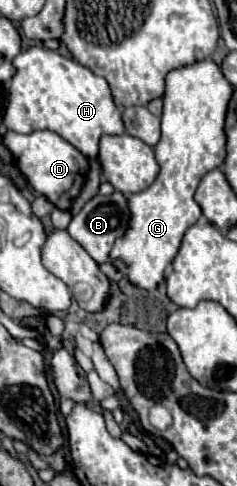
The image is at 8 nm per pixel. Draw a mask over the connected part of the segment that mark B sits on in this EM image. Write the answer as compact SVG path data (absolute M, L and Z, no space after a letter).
M115 191L113 195L95 195L93 199L89 199L85 207L71 219L67 231L97 263L111 263L111 249L115 241L127 233L129 219L129 201L121 191Z

